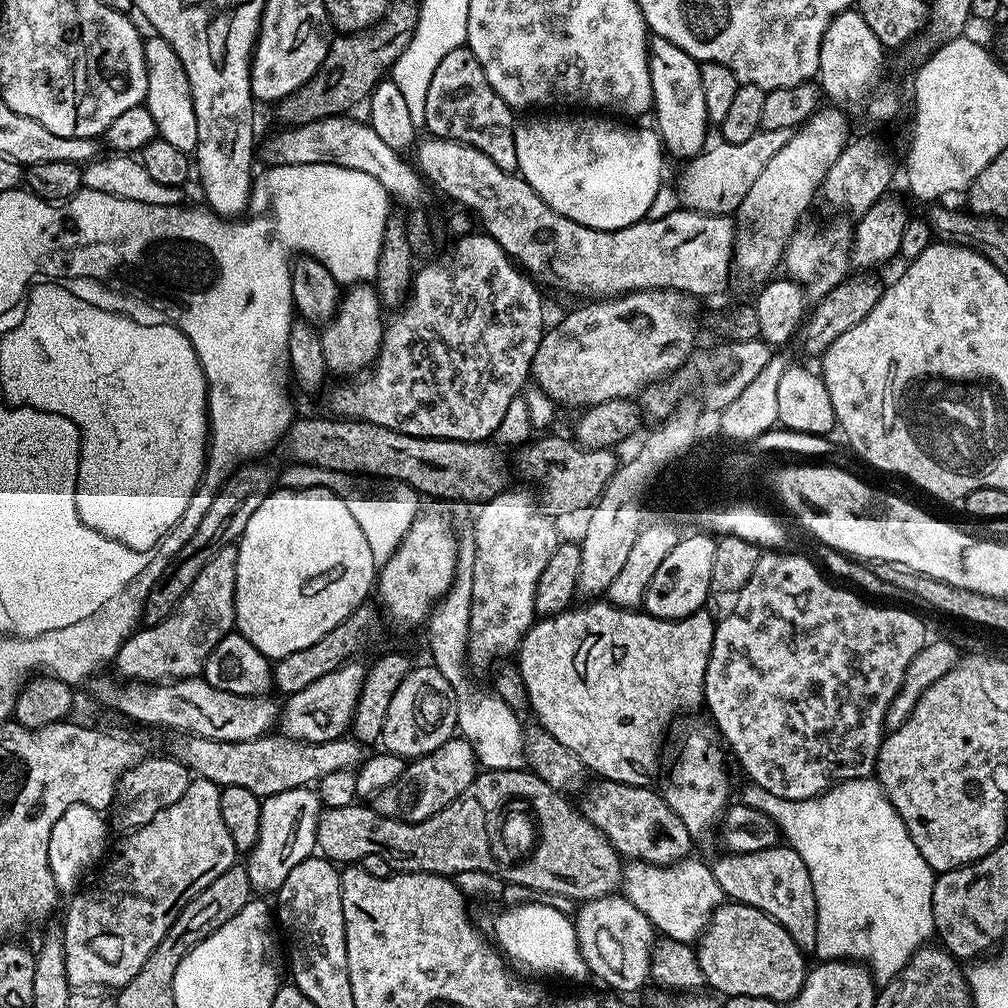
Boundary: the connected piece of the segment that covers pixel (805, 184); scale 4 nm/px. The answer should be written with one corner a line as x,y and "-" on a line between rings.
835,106
821,107
811,120
801,125
777,155
755,179
734,213
736,241
732,247
735,279
759,290
777,275
790,238
801,227
804,211
812,204
816,191
825,187
830,166
850,143
848,120

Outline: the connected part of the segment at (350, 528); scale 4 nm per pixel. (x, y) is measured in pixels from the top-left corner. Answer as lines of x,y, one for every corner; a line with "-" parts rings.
305,488
303,490
274,490
264,499
262,506
250,514
250,522
246,522
246,530
240,535
238,541
238,578
236,579
236,623
240,635
258,649
263,656
271,658
273,661
282,659
286,654
294,654
294,650
306,650
306,646
314,646
322,634
330,634
334,626
338,626
354,611
361,607
364,600
373,591
378,566
374,562
374,557
370,555
370,545
366,543
366,537
354,522
354,514
346,506
343,496
329,492
327,488

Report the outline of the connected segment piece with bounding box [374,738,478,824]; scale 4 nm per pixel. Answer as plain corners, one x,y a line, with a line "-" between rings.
453,738
438,746
438,750
429,756
411,761
398,782
386,786
386,790
375,796
374,807
378,814
386,818
417,824
450,806
450,802
454,802
454,798
458,798
458,794
462,794
462,790
466,790
477,775
478,763
474,750
467,740

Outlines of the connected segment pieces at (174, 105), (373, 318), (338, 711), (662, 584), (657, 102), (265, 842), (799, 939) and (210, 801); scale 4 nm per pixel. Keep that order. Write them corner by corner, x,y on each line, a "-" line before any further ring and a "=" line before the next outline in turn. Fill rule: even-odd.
155,34
149,35
144,41
144,57
148,73
143,107
150,110
150,118
154,118
159,139
171,142
183,152
195,153
198,142
198,118
194,118
190,82
186,78
186,70
182,70
178,54
174,54
174,46
170,46
166,38
=
371,283
351,285
341,295
340,305
327,324
319,329
322,354
329,373
336,378
352,378
376,361
380,343
384,340
385,317
380,317
380,296
=
357,662
343,664
338,670
330,670
330,674
325,674
323,678
318,678
311,686
306,686
306,690
298,690
287,697
288,701
283,701
278,717
278,732
281,736
289,736
302,742
330,742
341,739
352,727
352,715
358,706
358,694
362,690
362,682
366,671
365,665
=
693,531
693,536
685,535
662,558
662,566
654,570
654,578
650,578
650,586
646,586
643,611
649,616
657,616
663,620
681,620
690,614
701,611
704,603
709,603
710,570
714,567
714,550
716,540
701,531
=
652,36
648,42
648,69
657,124
655,127
663,147
671,155
673,152
676,156
684,156
683,158
699,155
706,148
704,139
710,131
706,102
702,95
700,64
693,56
686,54
686,50
678,50
678,46
666,42
666,38
=
311,787
282,790
282,794
261,799
258,840
246,856
250,882
257,893
276,893
290,870
317,851
316,831
321,811
319,795
=
777,846
767,848
754,854
723,854
716,861
711,861
710,867
718,886
722,886
725,897
729,901
738,904
749,904
752,908
762,910
774,922
778,922
794,938
796,943
804,946
815,941
818,934
818,910
814,902
814,886
810,882
810,870
806,870
806,862
798,858
798,854
793,848
787,846
=
189,779
186,794
182,794
174,806
158,810
150,822
121,835
124,837
117,842
116,849
114,844
110,855
103,861
100,877
88,889
85,887
76,892
67,901
68,913
62,923
62,935
66,978
73,989
91,984
103,984
109,990
123,988
138,970
142,970
154,946
166,938
170,926
178,914
182,914
189,900
202,894
214,878
226,874
226,870
237,863
238,853
230,838
230,830
226,830
226,822
222,822
220,790
221,785
209,780

